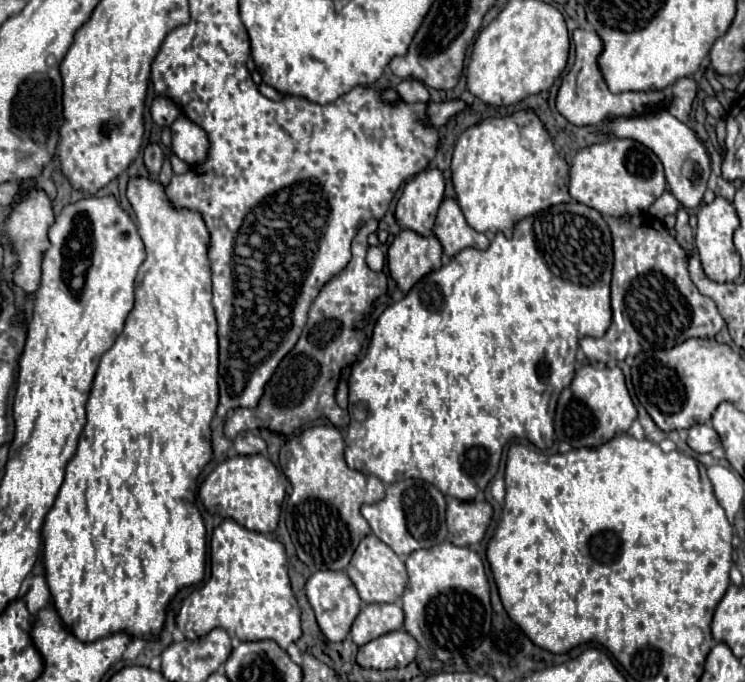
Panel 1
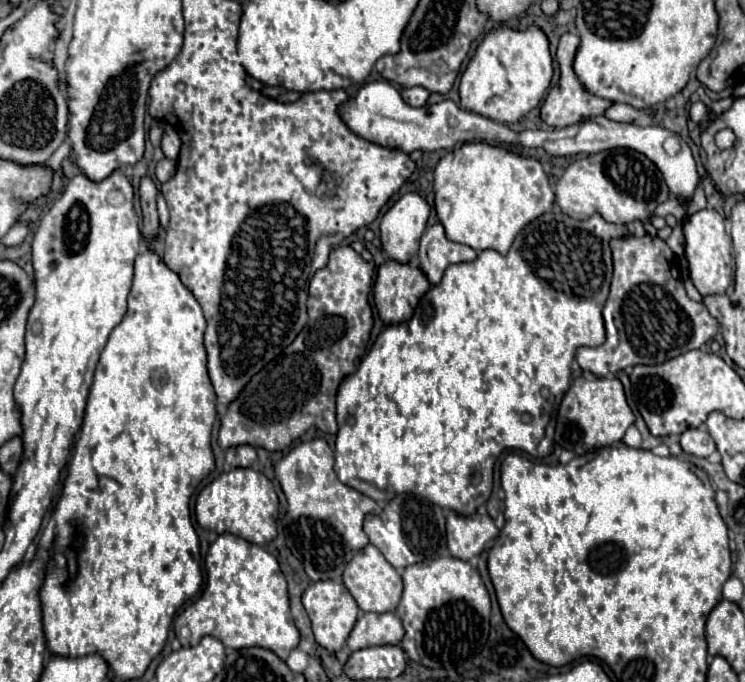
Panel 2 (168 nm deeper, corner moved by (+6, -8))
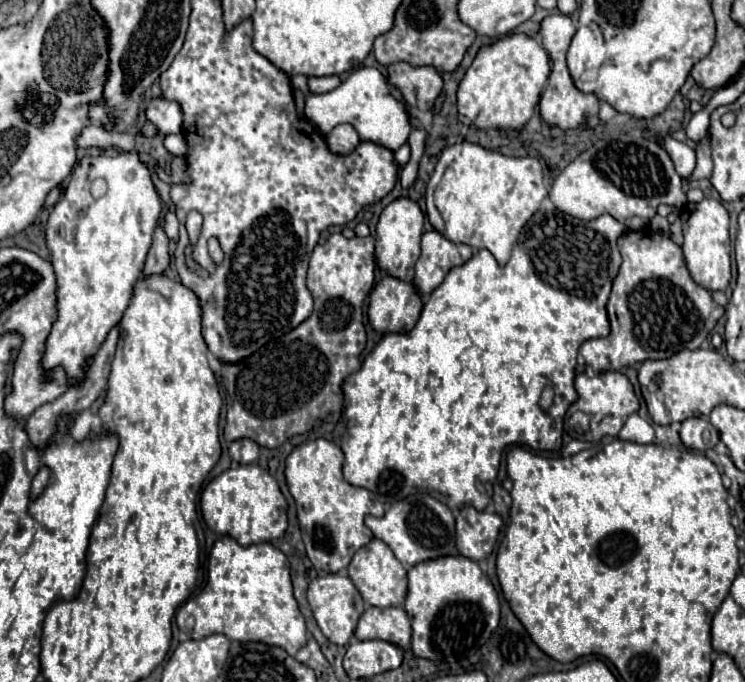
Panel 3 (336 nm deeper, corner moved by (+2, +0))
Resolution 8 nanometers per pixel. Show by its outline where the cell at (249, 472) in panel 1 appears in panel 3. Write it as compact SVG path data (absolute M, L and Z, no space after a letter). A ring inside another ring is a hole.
M257 463L239 465L215 477L201 493L201 513L211 531L233 537L243 547L279 539L287 529L287 501L277 481Z

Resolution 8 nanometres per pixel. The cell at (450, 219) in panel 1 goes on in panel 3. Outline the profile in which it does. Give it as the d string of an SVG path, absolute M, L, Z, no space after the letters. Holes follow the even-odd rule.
M427 231L421 239L421 257L415 263L413 285L421 297L427 297L441 285L449 269L463 265L473 255L469 245L455 245L437 231Z

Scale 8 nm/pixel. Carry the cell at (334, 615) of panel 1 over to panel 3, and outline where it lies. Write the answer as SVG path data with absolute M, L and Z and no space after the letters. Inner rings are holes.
M339 573L317 577L309 583L307 599L309 599L311 611L315 615L317 625L321 627L323 635L335 645L347 645L347 641L351 639L351 635L355 631L355 625L357 625L359 617L365 611L363 599L361 599L359 591L355 589L355 585L351 583L351 579L347 575L339 575Z

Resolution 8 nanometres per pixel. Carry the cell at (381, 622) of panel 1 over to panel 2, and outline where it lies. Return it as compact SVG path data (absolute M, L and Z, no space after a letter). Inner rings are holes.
M363 613L347 639L347 647L357 651L373 645L397 645L403 635L401 619L395 613Z

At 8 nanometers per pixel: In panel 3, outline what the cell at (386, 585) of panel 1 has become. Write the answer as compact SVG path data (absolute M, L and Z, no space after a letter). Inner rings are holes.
M371 539L367 545L363 545L349 563L349 579L361 593L363 601L375 607L401 607L405 603L407 595L407 571L405 567L395 559L393 551L379 539Z

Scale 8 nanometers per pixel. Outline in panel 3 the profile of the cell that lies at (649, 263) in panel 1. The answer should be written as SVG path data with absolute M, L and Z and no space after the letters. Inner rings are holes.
M645 227L627 231L619 237L619 251L623 263L619 275L613 279L606 306L611 332L607 337L589 339L581 345L579 353L585 357L587 365L591 365L595 373L601 373L631 367L647 359L665 359L681 349L699 349L711 335L715 323L723 317L725 309L711 299L705 287L691 279L681 247L675 245L669 235ZM671 327L673 353L669 353Z

